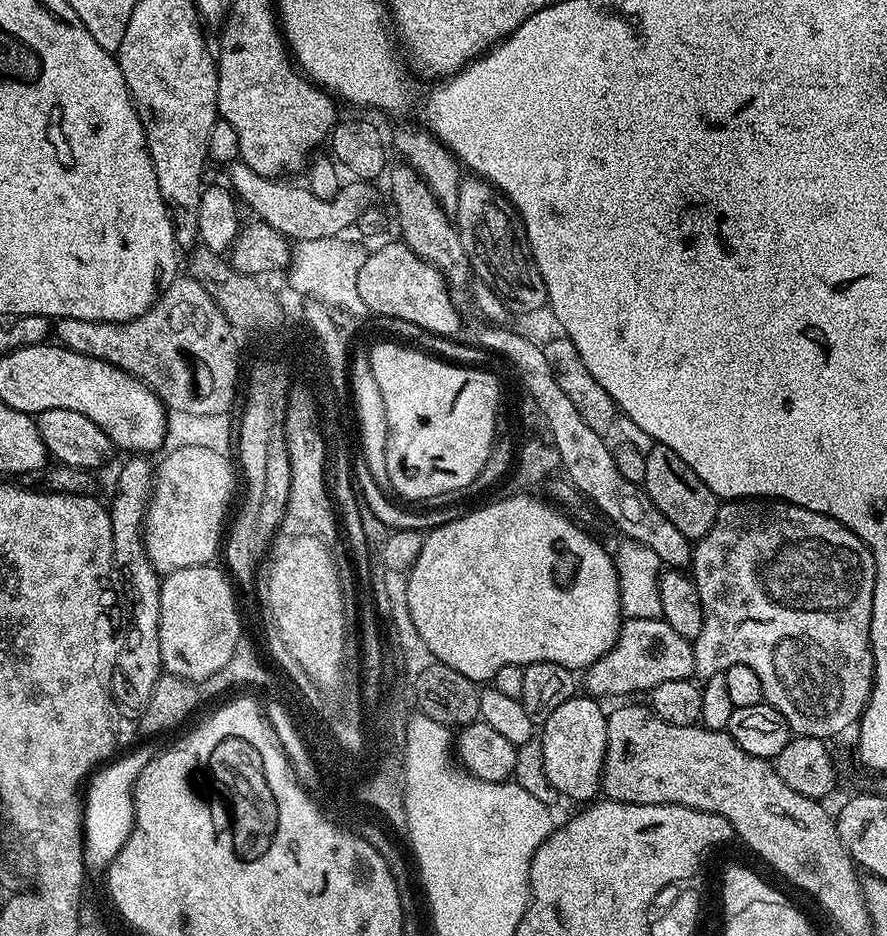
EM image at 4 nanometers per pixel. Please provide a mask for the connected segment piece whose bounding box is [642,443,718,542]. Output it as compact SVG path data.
M657 443L651 447L644 452L646 478L642 487L645 494L658 510L662 510L662 514L666 514L666 518L670 518L670 522L674 522L674 526L678 526L678 530L682 530L689 542L701 540L710 526L714 526L718 497L712 493L710 486L706 486L706 482L702 482L702 478L698 478L698 474L694 474L694 470L690 470L690 466L686 466L686 462L682 462L682 458L678 458L678 454L674 454L674 450Z

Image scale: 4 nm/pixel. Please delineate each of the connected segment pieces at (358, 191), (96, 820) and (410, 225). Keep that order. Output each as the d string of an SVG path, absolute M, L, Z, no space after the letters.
M242 162L227 165L226 172L228 172L227 187L232 189L239 203L245 209L248 207L256 220L274 226L274 230L278 230L292 242L317 240L331 236L343 237L344 228L351 229L356 219L374 204L373 185L366 180L353 179L348 182L352 184L345 183L332 201L326 201L318 198L317 194L312 193L308 186L295 188L292 184L283 184L283 179L258 174Z
M142 746L134 752L103 765L89 781L84 796L84 840L83 864L89 876L103 877L114 858L121 852L122 846L129 840L133 830L135 804L132 795L135 792L138 775L156 755L150 746Z
M404 162L398 163L392 172L392 204L396 207L394 220L400 223L399 239L407 248L414 250L418 258L430 262L443 275L448 283L449 289L462 290L469 287L469 281L473 279L474 273L466 250L462 246L460 231L456 229L453 217L444 211L444 208L434 198L430 186L426 186L423 178L414 171L412 167Z

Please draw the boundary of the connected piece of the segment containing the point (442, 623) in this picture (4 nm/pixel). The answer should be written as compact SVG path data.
M532 494L497 499L493 504L484 504L473 512L465 511L456 521L433 528L424 536L421 553L418 554L412 568L407 571L406 595L409 598L410 618L413 619L414 629L418 630L418 634L439 663L450 666L458 670L458 674L466 674L466 678L477 682L491 681L492 676L498 674L498 670L502 670L502 666L507 664L523 666L534 662L554 662L558 666L566 666L573 670L588 669L614 647L622 623L619 578L616 576L613 557L608 557L607 550L590 533L583 532L572 521L575 519L571 515L557 510L551 503L543 504L542 501L535 500Z

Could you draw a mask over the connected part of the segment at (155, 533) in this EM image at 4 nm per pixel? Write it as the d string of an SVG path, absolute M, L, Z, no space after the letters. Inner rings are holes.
M185 446L165 456L154 472L152 498L148 501L144 525L148 557L161 574L177 568L204 566L215 561L212 560L215 556L217 559L226 517L233 507L232 491L238 488L238 476L227 455L201 446Z

